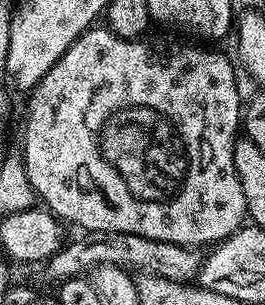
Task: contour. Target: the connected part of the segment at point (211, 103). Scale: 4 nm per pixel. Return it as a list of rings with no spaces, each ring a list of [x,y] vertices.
[[[94,26],[89,28],[83,35],[72,44],[65,53],[59,58],[59,62],[55,62],[55,66],[51,66],[51,70],[47,70],[47,74],[42,80],[33,87],[33,91],[28,93],[25,104],[25,121],[21,124],[21,149],[19,155],[21,162],[25,167],[27,181],[33,187],[36,199],[48,211],[57,217],[58,221],[64,222],[66,225],[74,224],[75,227],[81,228],[86,233],[91,232],[122,232],[125,235],[141,235],[145,239],[151,239],[159,243],[175,243],[183,248],[200,249],[200,244],[216,245],[218,242],[226,240],[232,232],[237,231],[246,223],[247,213],[245,208],[245,199],[243,198],[243,186],[239,186],[239,174],[235,170],[235,158],[233,157],[233,145],[239,136],[239,125],[243,120],[243,96],[237,91],[237,77],[233,72],[233,66],[228,58],[221,52],[212,52],[212,47],[202,46],[197,42],[185,42],[189,44],[180,44],[177,40],[149,40],[150,38],[142,38],[139,40],[128,40],[127,38],[119,38],[112,30],[104,26]]]

